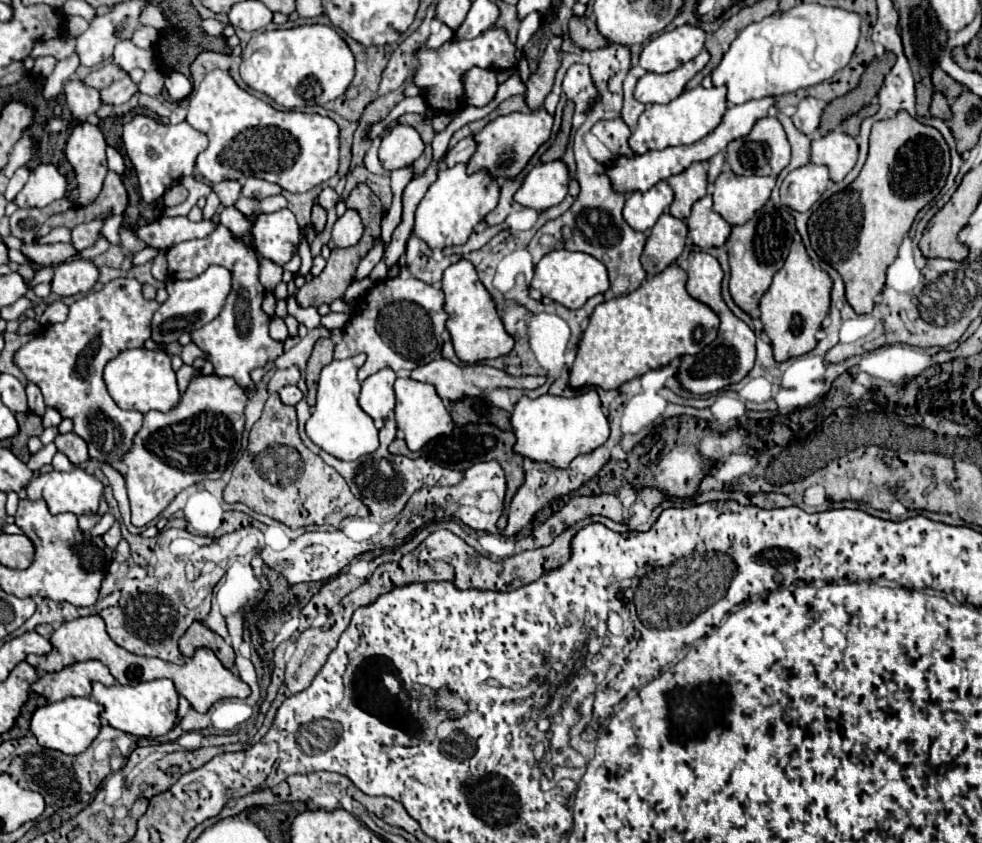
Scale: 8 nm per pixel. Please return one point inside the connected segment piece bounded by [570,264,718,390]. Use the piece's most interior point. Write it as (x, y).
(644, 330)

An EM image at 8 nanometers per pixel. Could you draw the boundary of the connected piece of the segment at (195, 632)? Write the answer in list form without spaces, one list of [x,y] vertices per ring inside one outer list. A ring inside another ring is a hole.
[[[194,622],[186,630],[186,634],[180,638],[180,652],[186,660],[192,658],[192,654],[198,648],[210,648],[218,656],[218,660],[224,664],[224,668],[234,666],[234,648],[230,644],[226,644],[222,636],[208,630],[202,622]]]

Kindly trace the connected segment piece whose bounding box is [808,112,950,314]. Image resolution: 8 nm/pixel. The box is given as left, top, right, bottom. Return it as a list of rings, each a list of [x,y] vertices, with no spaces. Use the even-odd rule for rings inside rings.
[[[900,112],[894,118],[880,120],[872,126],[870,152],[860,176],[848,186],[848,190],[836,192],[820,204],[820,208],[808,220],[810,246],[828,262],[844,280],[846,300],[856,314],[868,314],[874,308],[874,298],[882,292],[886,284],[886,270],[898,256],[898,248],[904,236],[910,232],[916,214],[932,202],[932,198],[942,190],[950,174],[950,152],[936,128],[924,126],[914,120],[908,112]]]

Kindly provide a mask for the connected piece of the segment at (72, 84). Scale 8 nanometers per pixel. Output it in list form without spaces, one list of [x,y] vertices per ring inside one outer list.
[[[80,78],[68,80],[64,84],[64,94],[68,100],[68,108],[78,122],[86,122],[90,114],[96,114],[100,108],[100,92],[94,88],[86,88]]]

